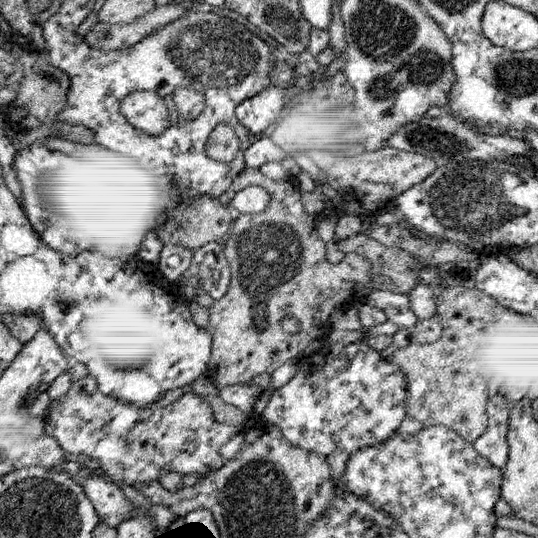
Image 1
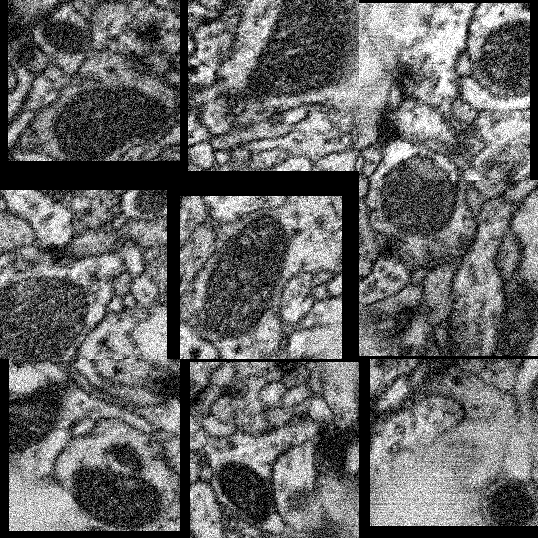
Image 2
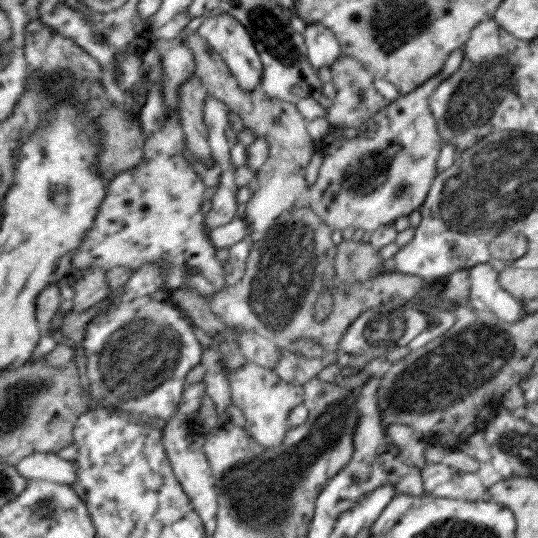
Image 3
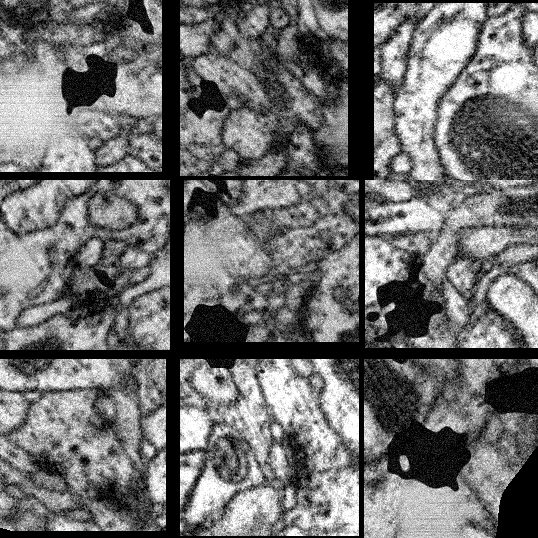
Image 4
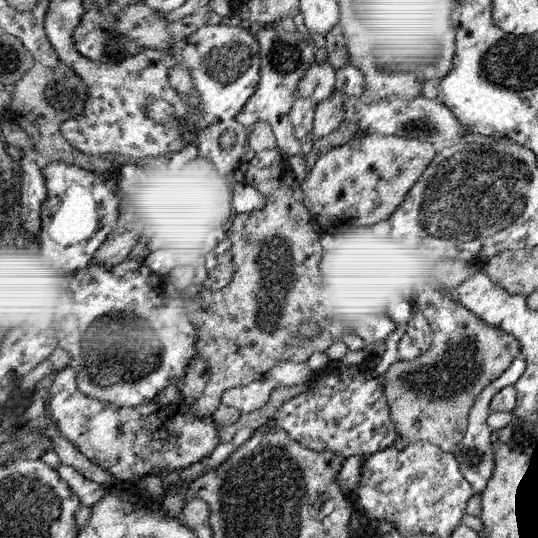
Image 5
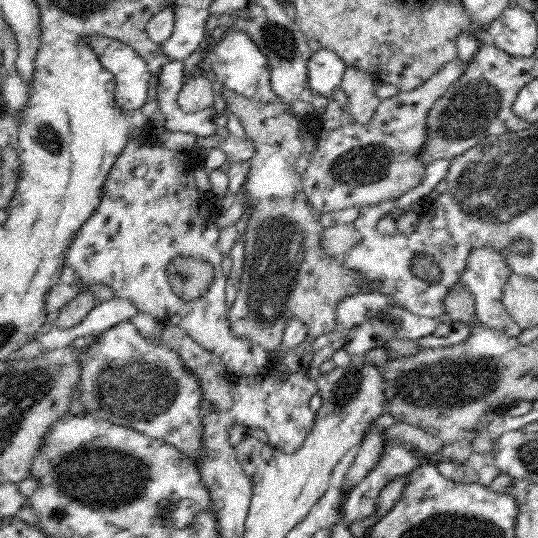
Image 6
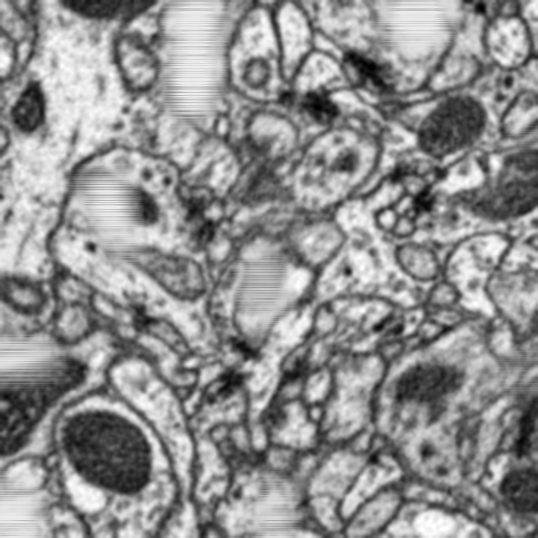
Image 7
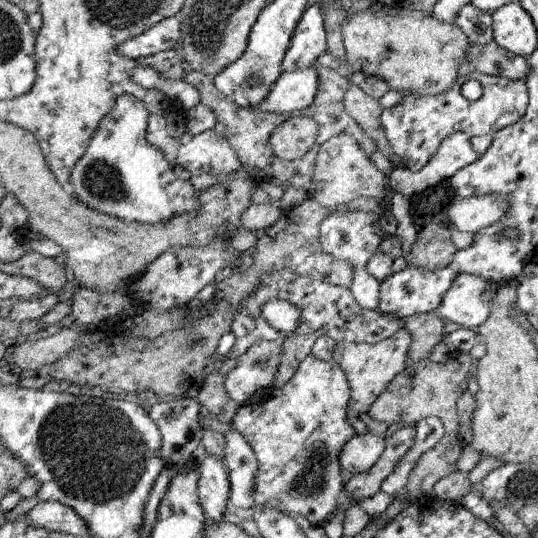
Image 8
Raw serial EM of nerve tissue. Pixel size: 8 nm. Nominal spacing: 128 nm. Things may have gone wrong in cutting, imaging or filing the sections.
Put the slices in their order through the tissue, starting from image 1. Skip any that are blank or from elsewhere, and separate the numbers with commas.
1, 5, 2, 3, 6, 7, 4, 8

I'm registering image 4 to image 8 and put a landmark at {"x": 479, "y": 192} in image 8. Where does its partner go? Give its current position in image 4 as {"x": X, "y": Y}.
{"x": 33, "y": 271}

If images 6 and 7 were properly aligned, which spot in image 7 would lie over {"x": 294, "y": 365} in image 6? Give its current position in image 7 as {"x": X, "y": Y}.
{"x": 288, "y": 370}

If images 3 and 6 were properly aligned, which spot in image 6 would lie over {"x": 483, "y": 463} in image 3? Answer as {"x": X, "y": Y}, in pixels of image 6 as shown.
{"x": 488, "y": 457}

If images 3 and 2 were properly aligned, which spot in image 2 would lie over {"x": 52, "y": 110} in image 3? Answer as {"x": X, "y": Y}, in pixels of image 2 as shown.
{"x": 464, "y": 444}

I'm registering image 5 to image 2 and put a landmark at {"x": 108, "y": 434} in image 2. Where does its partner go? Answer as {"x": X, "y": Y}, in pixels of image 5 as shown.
{"x": 410, "y": 71}

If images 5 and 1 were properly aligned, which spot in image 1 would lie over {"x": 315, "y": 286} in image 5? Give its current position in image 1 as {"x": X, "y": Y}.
{"x": 313, "y": 278}

